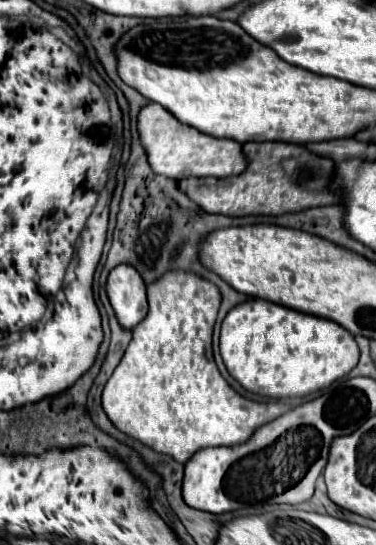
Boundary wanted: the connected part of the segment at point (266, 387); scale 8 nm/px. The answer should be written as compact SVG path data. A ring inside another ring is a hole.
M249 299L245 303L239 303L233 307L221 325L221 357L225 361L225 367L229 369L231 377L239 381L241 387L245 387L251 393L263 395L263 397L305 397L315 391L321 391L329 387L333 381L345 377L359 359L359 347L353 339L353 335L337 325L335 321L313 317L307 313L299 313L295 309L287 309L283 305L263 301L263 299Z

